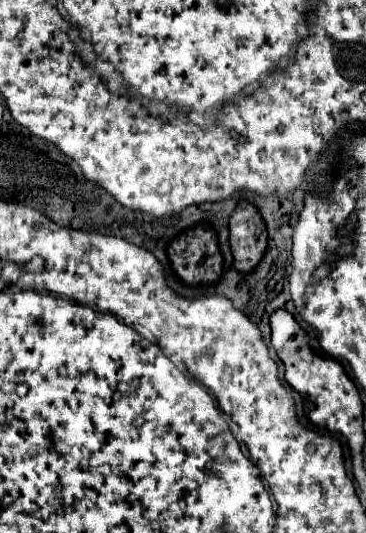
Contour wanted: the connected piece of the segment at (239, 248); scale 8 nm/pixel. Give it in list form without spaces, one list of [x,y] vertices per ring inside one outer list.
[[[244,200],[230,216],[230,248],[240,274],[250,274],[266,252],[266,226],[258,210]]]

